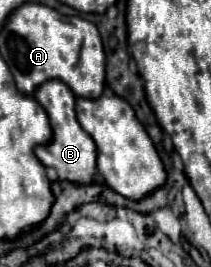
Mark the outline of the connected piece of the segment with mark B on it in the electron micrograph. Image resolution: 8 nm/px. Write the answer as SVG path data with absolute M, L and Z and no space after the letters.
M50 80L44 82L34 96L42 108L46 110L48 118L50 118L50 126L54 130L54 138L50 144L38 146L36 148L36 156L40 158L40 162L48 168L54 168L58 172L60 180L68 180L68 182L78 182L78 184L90 184L96 178L96 144L94 140L82 130L82 126L76 120L76 96L72 94L72 90L60 82L60 80Z

